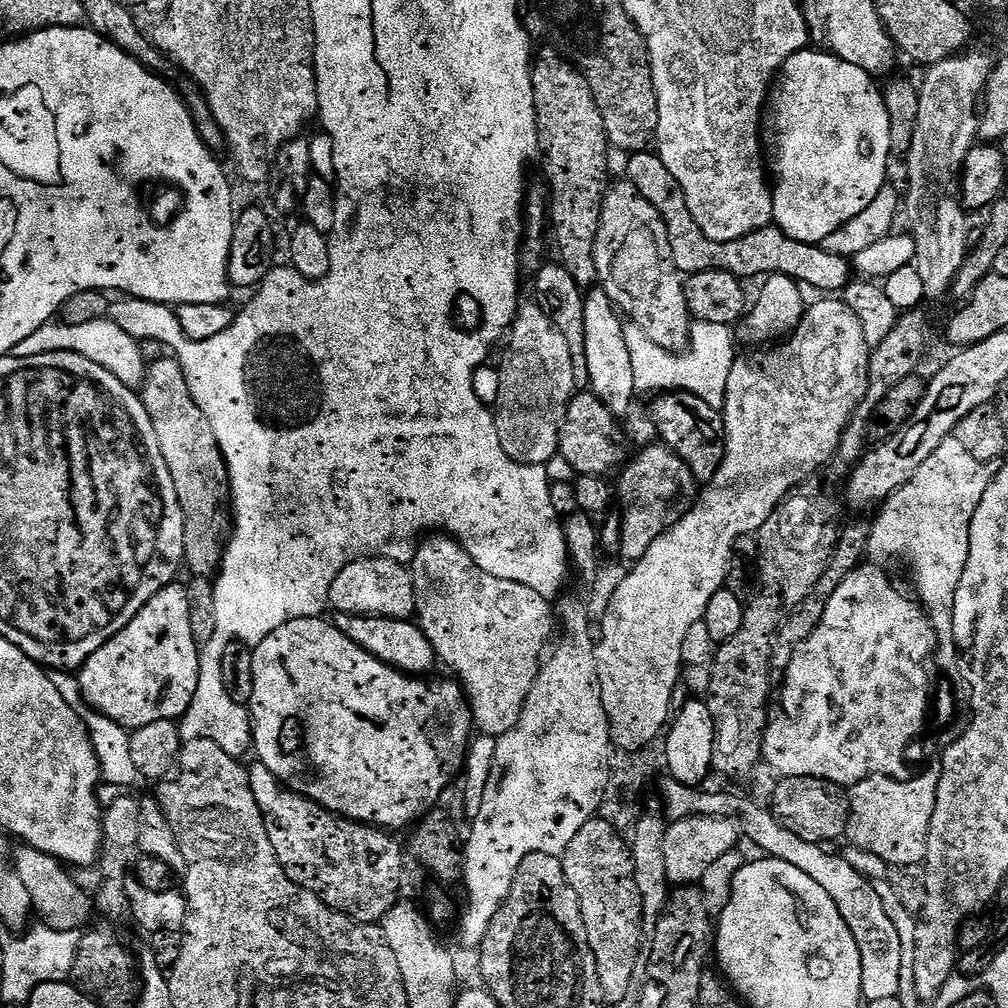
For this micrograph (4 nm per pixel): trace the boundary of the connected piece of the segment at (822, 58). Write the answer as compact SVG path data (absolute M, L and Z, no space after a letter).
M805 50L794 54L780 67L780 71L771 85L766 101L766 111L762 116L762 144L765 149L772 148L772 156L776 161L771 161L770 172L776 175L776 184L771 185L772 190L772 218L775 227L780 228L790 238L794 238L798 242L806 242L807 244L823 245L826 238L830 238L830 234L834 234L834 230L838 230L846 222L850 222L850 218L858 218L858 214L862 214L862 210L866 210L866 206L870 206L870 202L874 202L874 198L878 198L878 190L882 190L886 186L884 180L888 176L888 155L894 151L892 143L892 119L884 105L884 94L879 87L875 88L873 77L863 72L858 66L854 66L850 62L840 60L833 56L827 50Z

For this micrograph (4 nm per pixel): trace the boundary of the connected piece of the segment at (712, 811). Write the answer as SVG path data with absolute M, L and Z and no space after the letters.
M671 778L665 779L660 792L664 795L662 811L669 821L690 818L691 816L731 816L740 826L743 839L757 844L765 857L790 862L790 866L798 866L802 874L810 874L830 898L834 898L834 906L838 906L838 914L846 918L846 926L850 926L850 934L854 934L854 942L858 942L858 954L862 954L862 990L865 1001L878 998L894 998L900 995L900 967L902 966L902 946L898 938L898 930L894 922L890 922L882 898L878 898L876 884L868 881L854 865L840 856L828 852L827 847L811 844L798 834L790 834L786 826L776 821L767 807L755 804L744 796L735 796L732 792L707 792L707 787L692 787Z

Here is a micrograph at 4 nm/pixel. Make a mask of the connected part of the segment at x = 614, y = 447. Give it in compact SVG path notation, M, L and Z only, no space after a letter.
M591 390L577 391L562 422L559 459L564 459L573 468L573 473L582 476L607 477L608 472L615 473L630 456L628 444L624 441L624 432L616 424L619 424L617 417L613 416L612 411Z

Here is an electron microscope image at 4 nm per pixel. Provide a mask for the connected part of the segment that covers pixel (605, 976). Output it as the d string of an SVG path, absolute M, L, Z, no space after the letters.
M593 818L578 830L578 834L574 834L562 859L566 878L570 886L574 886L574 894L578 894L582 922L594 954L602 994L609 1005L616 1004L627 998L632 979L635 976L637 979L636 963L642 960L640 943L646 940L644 907L638 882L634 882L632 849L622 832L610 822Z

